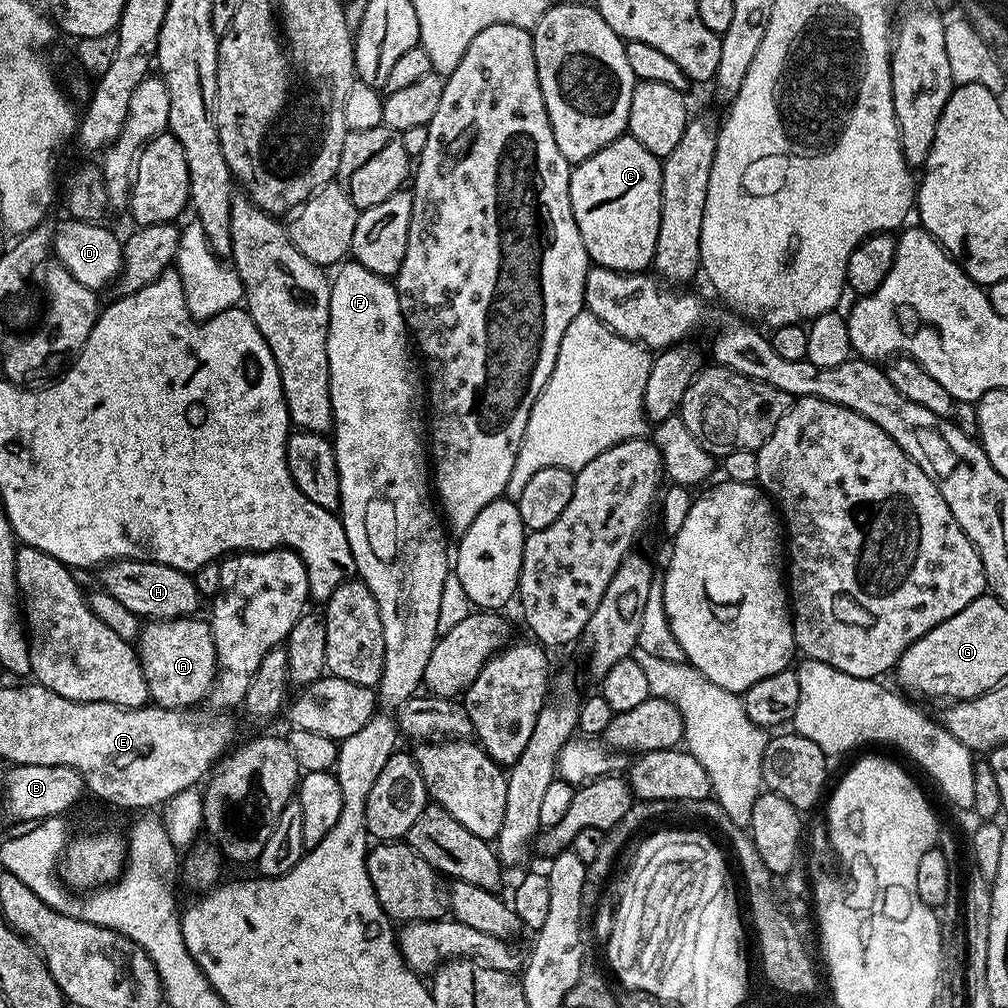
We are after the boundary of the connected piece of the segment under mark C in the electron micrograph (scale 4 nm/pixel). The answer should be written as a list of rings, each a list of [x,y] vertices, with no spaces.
[[[625,134],[572,168],[570,206],[578,234],[582,234],[582,242],[588,251],[588,259],[595,267],[609,268],[615,272],[642,272],[651,265],[660,225],[661,167],[658,157],[646,150],[642,142]]]

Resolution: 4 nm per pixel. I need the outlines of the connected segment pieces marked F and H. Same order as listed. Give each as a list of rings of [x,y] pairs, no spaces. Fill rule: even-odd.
[[[355,262],[341,263],[335,272],[330,280],[332,297],[330,298],[330,322],[328,323],[328,385],[332,395],[332,422],[334,425],[338,482],[341,483],[341,502],[338,515],[344,524],[346,538],[350,542],[350,550],[354,554],[359,579],[364,581],[370,590],[370,594],[374,594],[374,598],[378,602],[378,614],[382,618],[382,634],[386,642],[386,654],[382,666],[382,678],[378,685],[378,704],[381,709],[399,710],[405,702],[413,699],[421,691],[426,674],[426,662],[430,662],[430,654],[438,639],[438,606],[442,602],[442,582],[446,582],[446,578],[450,575],[450,544],[448,548],[447,542],[444,541],[446,528],[434,507],[434,496],[430,491],[430,456],[426,451],[425,440],[426,380],[422,375],[421,365],[414,355],[408,327],[404,325],[395,283],[389,277],[374,274],[370,270],[366,270],[366,266]]]
[[[119,557],[101,565],[99,572],[101,589],[139,618],[175,620],[180,616],[192,616],[202,603],[195,579],[189,573],[165,563]]]

